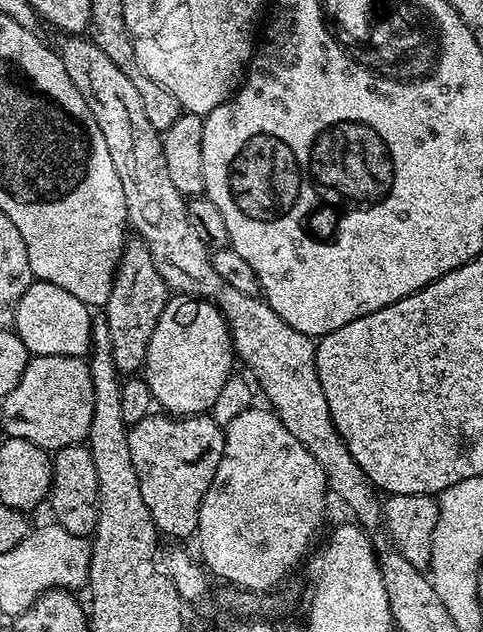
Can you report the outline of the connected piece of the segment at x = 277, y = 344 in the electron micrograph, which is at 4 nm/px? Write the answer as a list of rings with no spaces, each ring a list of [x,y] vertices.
[[[70,34],[60,47],[60,55],[64,62],[64,70],[68,78],[80,90],[84,102],[90,105],[92,118],[96,118],[96,126],[100,126],[100,134],[104,134],[104,142],[108,146],[108,154],[112,154],[112,163],[116,165],[116,174],[120,174],[120,186],[124,186],[124,202],[126,203],[126,218],[131,229],[136,231],[137,239],[142,240],[148,246],[152,254],[152,262],[164,278],[167,289],[184,296],[196,296],[199,300],[210,300],[222,312],[226,324],[230,327],[230,339],[234,341],[234,351],[237,359],[242,360],[250,367],[249,375],[256,381],[257,387],[262,387],[266,395],[265,403],[269,405],[275,416],[278,416],[284,426],[293,434],[299,442],[320,462],[320,470],[326,475],[326,486],[331,493],[335,492],[344,503],[350,507],[350,512],[355,521],[367,530],[381,529],[383,501],[376,491],[370,479],[360,470],[356,458],[352,458],[352,450],[340,438],[340,430],[336,430],[336,422],[332,422],[332,410],[328,410],[328,398],[324,398],[324,386],[320,386],[320,374],[316,370],[316,344],[313,339],[300,330],[292,330],[276,310],[267,304],[265,299],[251,294],[249,291],[232,286],[216,274],[216,266],[210,261],[211,249],[192,230],[192,222],[188,222],[188,210],[186,209],[187,197],[176,190],[172,178],[168,174],[168,166],[164,162],[164,150],[162,149],[162,137],[148,122],[148,114],[144,110],[144,102],[140,98],[140,90],[132,82],[130,72],[120,70],[110,58],[108,58],[100,46],[93,44],[88,38],[78,34]]]

